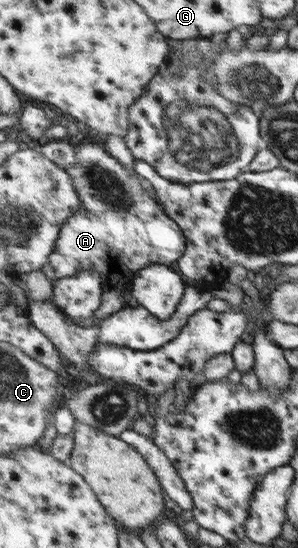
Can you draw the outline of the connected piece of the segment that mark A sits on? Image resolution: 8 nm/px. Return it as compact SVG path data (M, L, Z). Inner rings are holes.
M81 142L75 147L76 165L66 169L73 176L73 182L78 187L81 197L81 208L69 218L61 229L61 237L55 245L54 253L49 257L49 263L43 272L51 280L72 277L81 269L93 271L99 275L105 286L121 289L121 296L125 307L138 307L139 301L133 294L134 282L137 274L145 266L152 263L172 265L184 254L187 248L187 237L183 229L166 212L157 199L148 193L143 181L133 174L118 158L108 150L91 142Z

